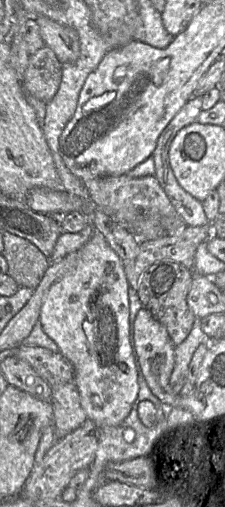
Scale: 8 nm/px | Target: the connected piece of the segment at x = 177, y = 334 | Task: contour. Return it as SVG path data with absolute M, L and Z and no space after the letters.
M163 259L152 264L143 273L137 290L137 295L143 307L166 327L175 346L181 344L187 338L196 319L187 302L192 280L193 272L184 265Z

